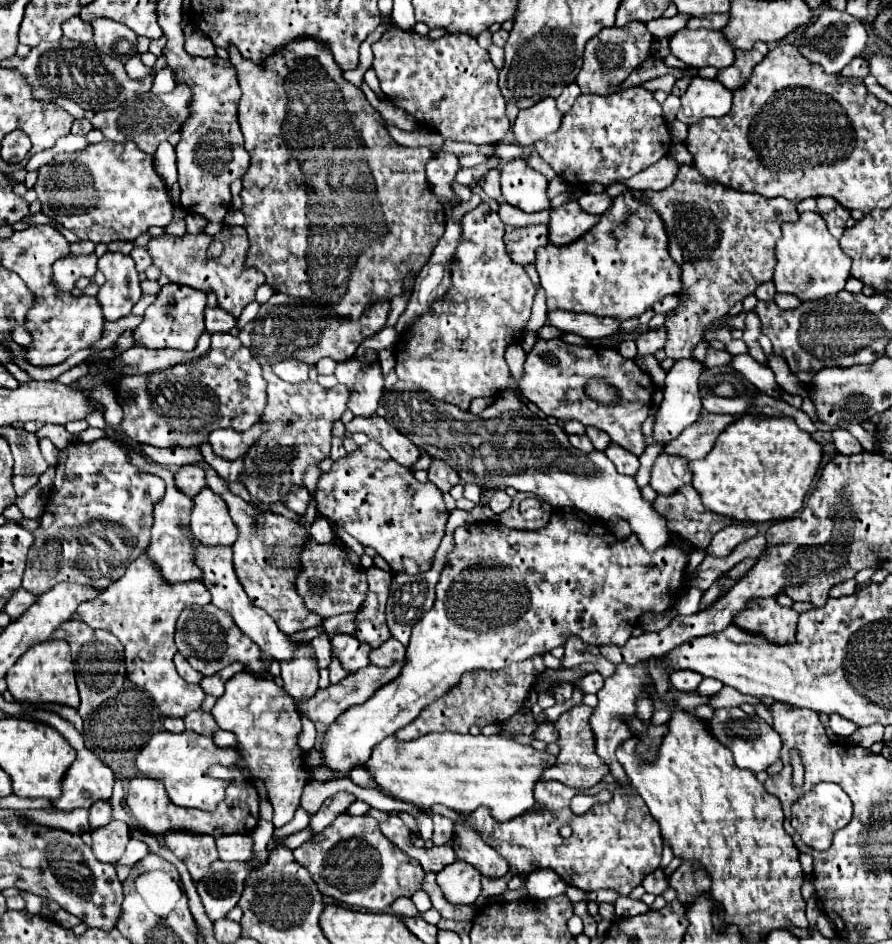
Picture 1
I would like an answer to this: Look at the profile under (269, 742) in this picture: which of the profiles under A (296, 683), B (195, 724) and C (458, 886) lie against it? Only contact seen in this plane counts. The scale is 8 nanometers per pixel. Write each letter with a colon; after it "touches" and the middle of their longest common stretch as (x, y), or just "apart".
A: touches (289, 695)
B: touches (213, 719)
C: apart

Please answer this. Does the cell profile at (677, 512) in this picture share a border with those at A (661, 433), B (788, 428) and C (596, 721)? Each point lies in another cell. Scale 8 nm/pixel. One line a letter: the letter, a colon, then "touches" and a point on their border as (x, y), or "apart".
A: apart
B: touches (709, 509)
C: apart

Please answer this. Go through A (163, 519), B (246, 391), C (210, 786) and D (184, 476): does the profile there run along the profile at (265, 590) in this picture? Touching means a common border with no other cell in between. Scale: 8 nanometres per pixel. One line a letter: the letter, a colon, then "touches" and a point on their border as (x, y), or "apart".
A: touches (153, 461)
B: touches (167, 447)
C: apart
D: touches (198, 468)

